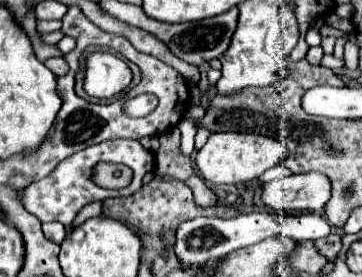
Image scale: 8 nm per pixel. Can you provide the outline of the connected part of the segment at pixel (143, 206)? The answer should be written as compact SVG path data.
M161 175L161 177L155 177L149 185L143 185L137 193L129 195L129 197L119 197L119 199L107 199L103 203L103 215L111 217L111 219L117 219L117 221L123 221L135 229L139 229L143 233L143 241L147 245L147 249L155 249L159 251L161 249L161 239L159 239L159 233L163 229L177 229L177 225L185 219L193 219L197 215L227 215L227 207L209 207L209 209L199 209L195 207L195 201L193 201L193 193L191 189L175 179L175 177L169 177L169 175Z

